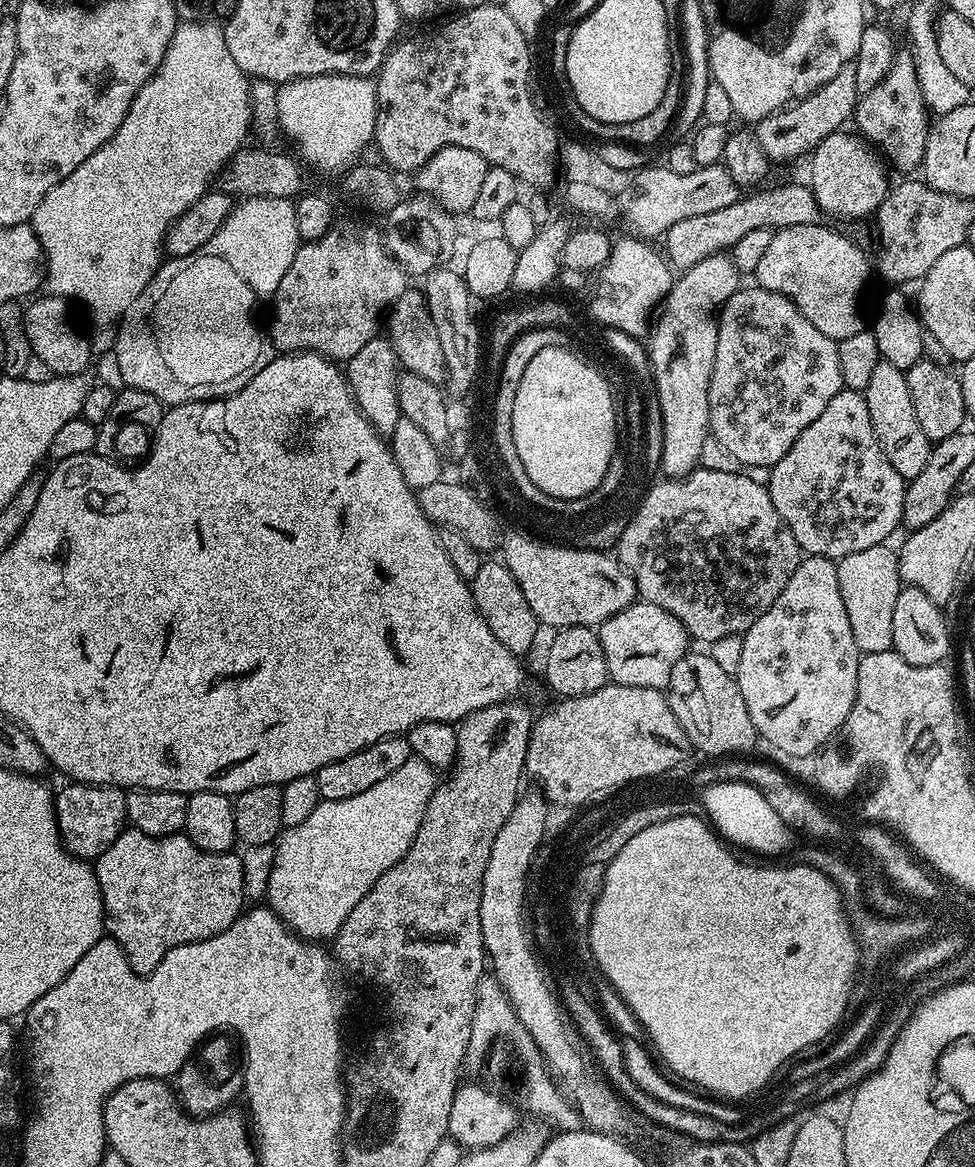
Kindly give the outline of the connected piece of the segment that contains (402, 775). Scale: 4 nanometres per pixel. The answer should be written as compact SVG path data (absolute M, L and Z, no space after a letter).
M413 758L398 766L390 778L382 778L378 786L370 786L370 790L362 790L362 794L354 794L354 798L321 800L318 810L313 810L302 826L284 828L274 844L276 853L274 870L270 872L267 907L305 941L328 942L335 938L350 910L354 910L374 882L378 882L378 878L382 878L382 874L386 874L386 870L394 867L406 850L410 850L432 800L432 791L436 789L436 776L425 760Z

